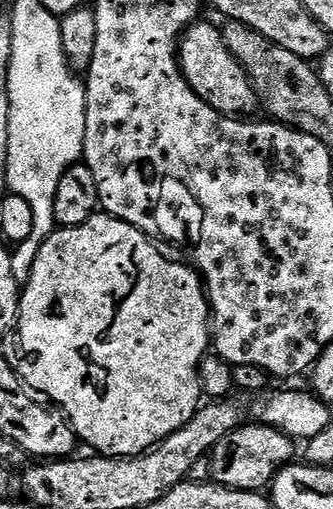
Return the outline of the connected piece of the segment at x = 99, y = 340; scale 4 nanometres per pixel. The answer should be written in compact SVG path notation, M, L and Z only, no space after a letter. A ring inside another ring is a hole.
M95 214L88 222L84 222L75 228L58 228L52 235L45 237L41 242L43 244L39 246L38 253L34 256L34 265L30 268L30 277L24 280L24 287L21 289L18 297L18 319L16 321L16 336L18 332L18 360L16 356L16 371L18 375L22 377L22 381L26 383L31 390L37 393L39 397L45 398L51 405L61 409L66 419L70 421L70 426L74 429L74 433L77 434L79 441L81 441L85 447L86 444L90 447L87 449L93 450L95 453L103 456L140 456L144 452L149 452L150 449L155 447L159 442L167 440L172 434L176 434L176 430L180 430L180 426L184 426L188 423L189 420L198 413L198 409L204 400L202 387L200 386L198 367L202 359L208 355L212 348L212 313L210 311L208 293L202 283L201 275L199 275L189 263L186 263L187 265L173 264L173 262L157 248L159 245L155 243L151 237L147 236L145 232L141 232L136 226L132 226L128 222L117 220L115 216Z

